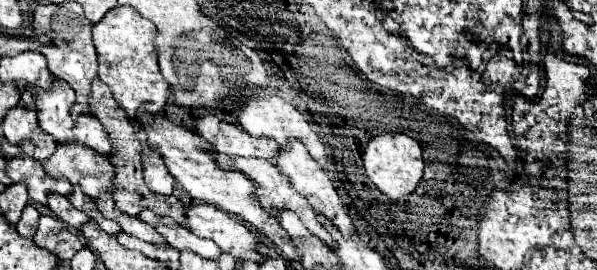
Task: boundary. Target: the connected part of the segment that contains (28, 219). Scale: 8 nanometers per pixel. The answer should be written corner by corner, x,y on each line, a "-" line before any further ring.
26,206
26,210
22,212
20,222
16,224
18,234
24,236
24,238
32,238
36,234
36,230
38,230
38,218
40,218
38,210
34,206

